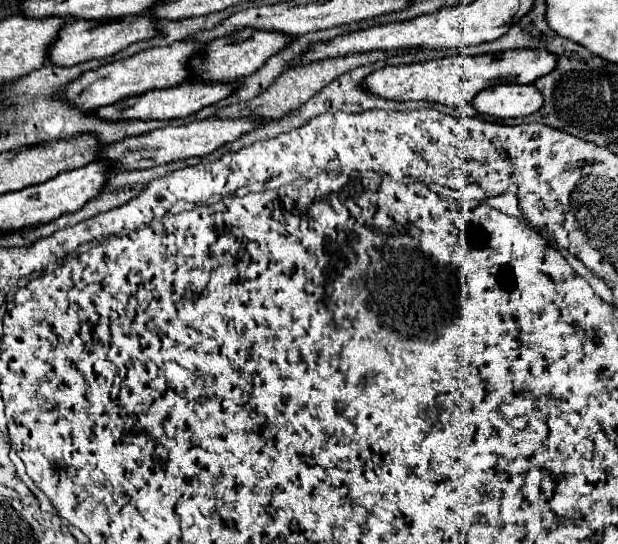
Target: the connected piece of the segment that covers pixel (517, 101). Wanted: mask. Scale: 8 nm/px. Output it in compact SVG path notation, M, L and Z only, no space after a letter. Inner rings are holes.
M495 85L481 91L475 101L475 109L493 117L527 117L543 107L543 95L535 85Z

